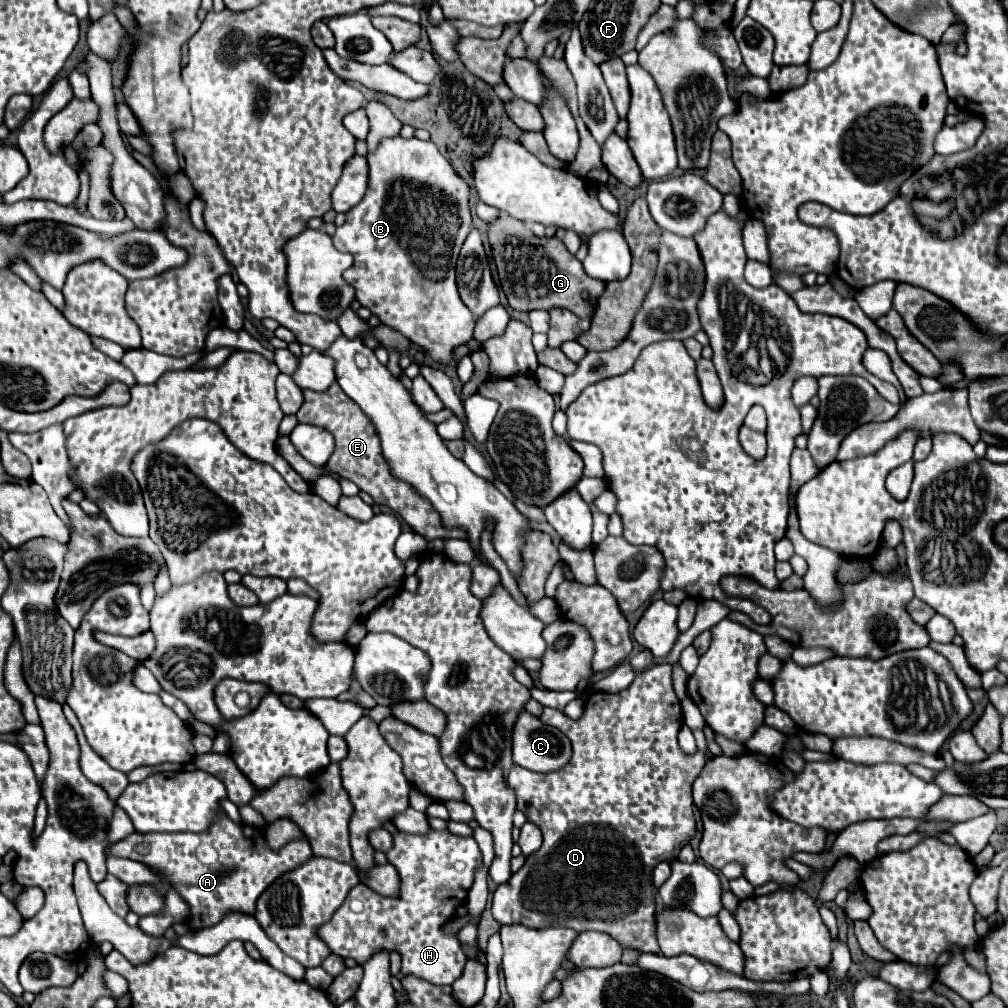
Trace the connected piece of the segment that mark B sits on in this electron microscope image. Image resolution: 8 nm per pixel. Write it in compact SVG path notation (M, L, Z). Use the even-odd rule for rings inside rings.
M401 136L383 140L377 152L367 154L367 162L367 192L363 200L347 212L345 224L339 226L333 236L335 248L339 252L349 252L355 258L343 278L355 288L355 298L361 306L367 306L373 314L377 314L383 324L399 330L419 348L425 348L437 362L449 362L455 346L473 338L475 328L475 318L461 300L455 278L459 250L473 228L469 186L431 140L425 142Z

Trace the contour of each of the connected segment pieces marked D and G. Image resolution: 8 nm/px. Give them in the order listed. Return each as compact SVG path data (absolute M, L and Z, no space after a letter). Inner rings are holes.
M641 650L639 654L635 654L635 680L631 682L629 688L617 692L617 694L607 694L607 692L591 692L587 702L585 702L585 712L579 720L571 720L569 716L565 716L563 712L555 710L555 708L545 708L541 714L541 720L549 726L559 728L567 738L571 738L573 744L573 758L571 764L567 764L565 768L561 768L559 772L553 774L539 774L539 772L531 772L527 768L521 766L513 766L509 772L509 786L515 790L517 794L517 808L527 816L529 822L535 822L541 832L543 832L543 846L529 854L525 864L511 876L511 880L507 884L497 886L495 894L493 894L493 918L499 924L523 924L529 928L549 928L549 926L565 926L565 928L573 928L577 932L585 932L585 930L599 930L599 932L607 932L613 938L617 938L623 946L627 948L635 948L639 952L659 952L659 942L657 942L657 916L655 916L655 894L657 888L651 882L651 872L655 868L655 864L659 864L661 860L675 860L679 856L679 850L689 844L689 840L695 836L697 832L697 822L693 816L693 798L691 798L691 784L695 782L695 778L699 776L699 772L703 770L707 758L701 752L695 752L693 756L685 756L679 750L677 744L677 734L683 726L683 710L679 704L679 698L673 690L673 680L671 680L671 672L673 666L669 664L655 664L653 662L653 654L649 650Z
M501 212L501 216L489 226L489 240L493 246L493 258L499 270L499 280L501 286L507 294L509 306L515 310L551 310L551 308L567 308L573 314L577 314L579 318L593 318L595 312L595 304L601 298L601 294L605 292L605 282L589 278L583 270L583 264L565 248L563 242L559 242L557 238L537 238L529 226L525 226L521 220L515 220L511 216L507 216L505 212ZM583 292L589 294L589 298L583 298Z

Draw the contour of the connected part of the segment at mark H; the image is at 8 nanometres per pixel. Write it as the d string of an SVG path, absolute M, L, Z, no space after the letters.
M431 830L429 836L413 836L413 834L397 832L393 834L393 840L395 844L393 844L393 850L387 852L387 858L389 858L389 864L393 864L401 872L403 884L401 884L399 896L395 900L387 900L385 896L373 892L369 886L357 884L357 888L349 892L341 908L333 914L333 918L319 928L319 936L329 944L333 954L343 958L353 958L359 964L363 964L379 948L385 948L389 952L397 950L403 958L399 978L403 974L415 974L423 980L429 980L431 984L441 984L441 986L453 984L461 976L467 958L463 954L459 940L455 936L443 934L441 926L453 920L455 908L465 902L467 892L475 882L475 872L481 870L483 866L481 850L473 838L461 838L461 836L453 836L451 832L437 832L437 830Z

